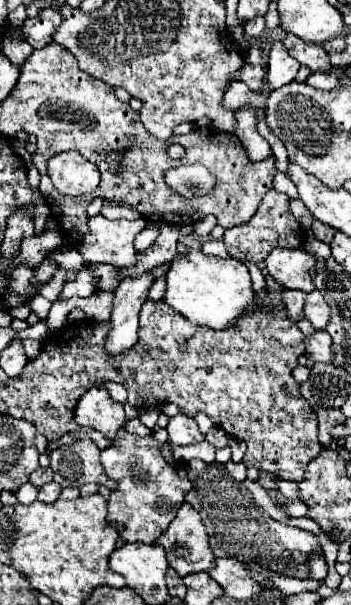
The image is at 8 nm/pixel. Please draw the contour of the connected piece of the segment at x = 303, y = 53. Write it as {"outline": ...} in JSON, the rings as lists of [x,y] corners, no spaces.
{"outline":[[[291,33],[285,37],[285,47],[289,51],[289,55],[293,59],[297,59],[301,65],[309,67],[311,71],[321,71],[321,73],[329,73],[333,69],[329,55],[315,43],[305,43],[299,41],[297,37],[291,37]]]}

